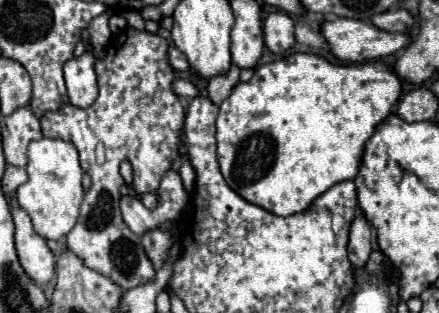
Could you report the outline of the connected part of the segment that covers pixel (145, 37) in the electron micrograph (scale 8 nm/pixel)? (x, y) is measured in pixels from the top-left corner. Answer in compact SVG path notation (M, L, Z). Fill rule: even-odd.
M132 27L120 31L106 45L106 55L96 61L96 73L100 95L94 105L78 109L64 103L60 109L46 113L40 125L44 135L72 141L78 147L82 169L92 179L82 201L80 219L68 233L68 249L82 257L90 269L110 277L122 289L132 289L154 279L156 271L144 255L140 237L126 227L120 215L120 163L128 159L134 167L134 191L138 195L156 192L162 175L178 159L186 111L172 89L176 75L168 63L168 41L160 35Z

